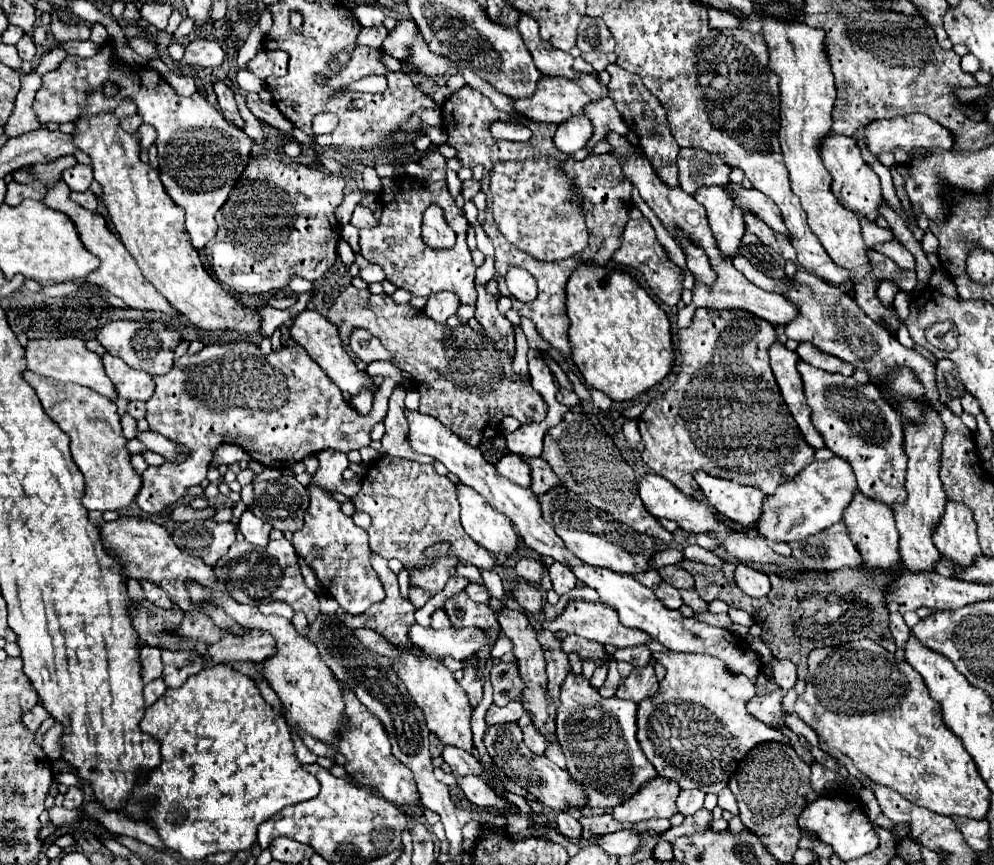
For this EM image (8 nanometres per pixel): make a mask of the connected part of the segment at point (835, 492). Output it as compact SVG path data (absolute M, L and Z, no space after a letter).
M834 456L830 460L816 460L808 464L808 468L804 468L790 482L782 484L776 490L776 494L766 498L764 514L756 528L760 534L776 542L802 540L810 534L816 534L840 522L842 512L852 502L852 496L856 494L856 490L858 490L856 476L844 458Z

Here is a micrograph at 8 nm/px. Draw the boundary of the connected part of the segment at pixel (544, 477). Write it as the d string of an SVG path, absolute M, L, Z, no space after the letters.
M522 456L522 460L530 466L530 472L532 472L532 486L530 486L530 488L532 488L534 494L548 492L550 488L562 484L562 482L556 478L556 474L550 470L548 462L544 462L542 458L528 458L528 456Z

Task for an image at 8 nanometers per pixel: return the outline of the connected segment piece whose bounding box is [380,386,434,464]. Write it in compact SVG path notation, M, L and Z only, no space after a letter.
M396 386L390 400L388 400L388 414L384 418L384 426L386 426L386 434L382 438L382 454L390 454L390 456L400 456L400 458L408 458L414 462L426 462L426 464L434 464L434 458L430 456L422 456L416 454L408 442L406 442L406 434L408 434L408 422L404 416L404 388Z

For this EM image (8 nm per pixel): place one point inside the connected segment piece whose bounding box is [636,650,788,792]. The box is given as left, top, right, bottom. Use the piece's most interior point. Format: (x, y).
(697, 738)

